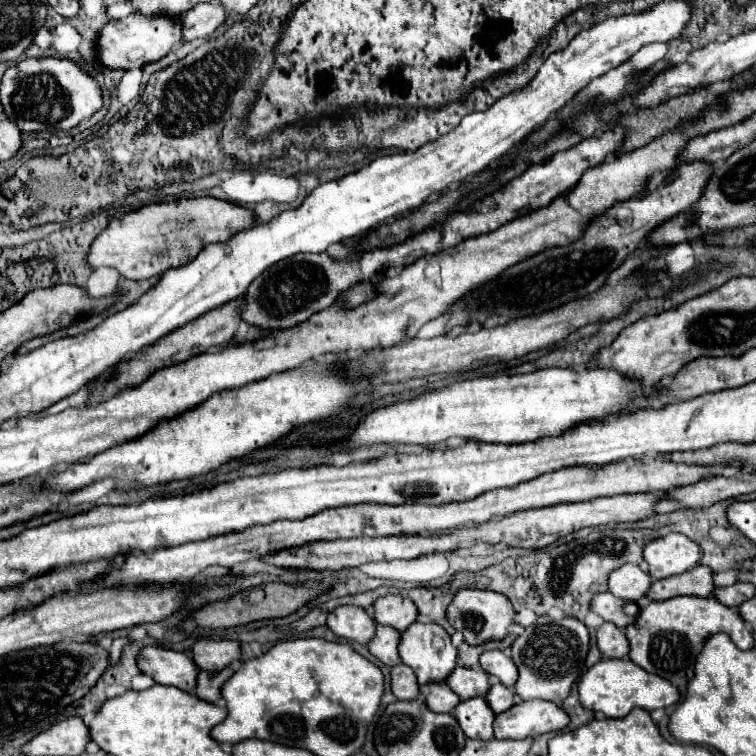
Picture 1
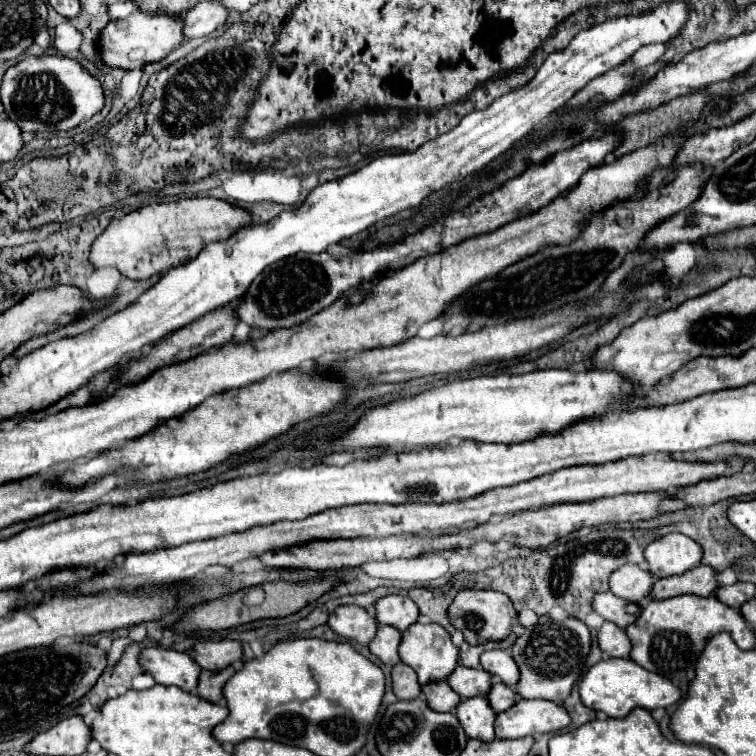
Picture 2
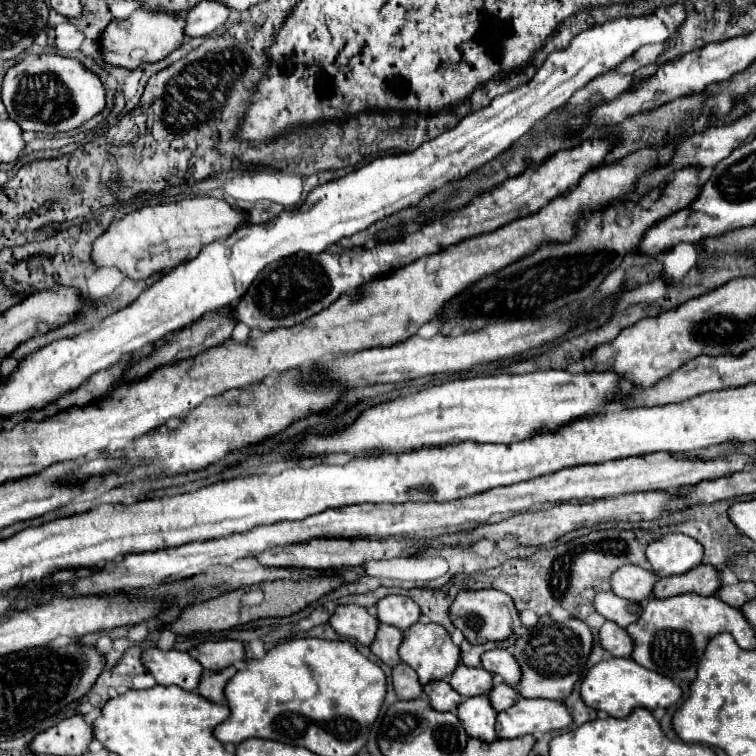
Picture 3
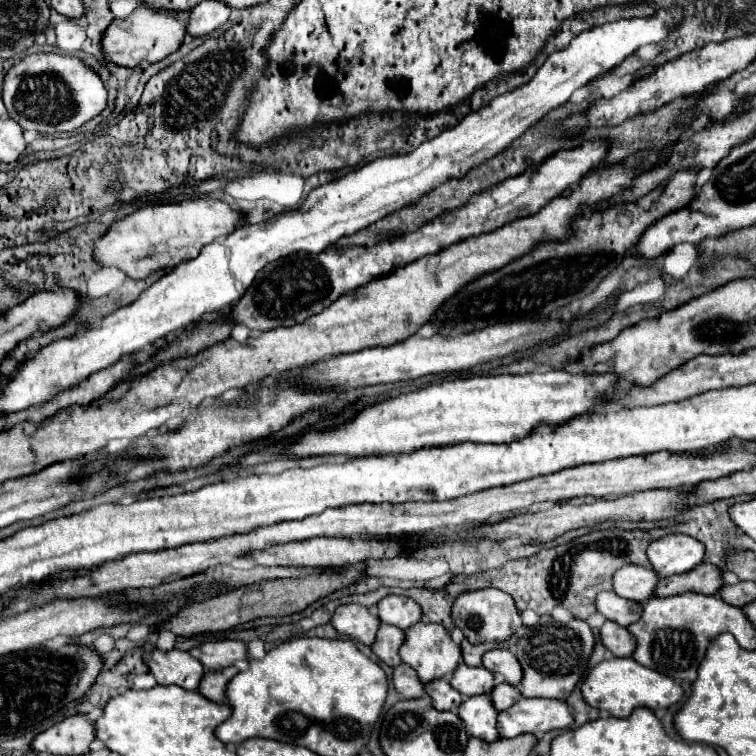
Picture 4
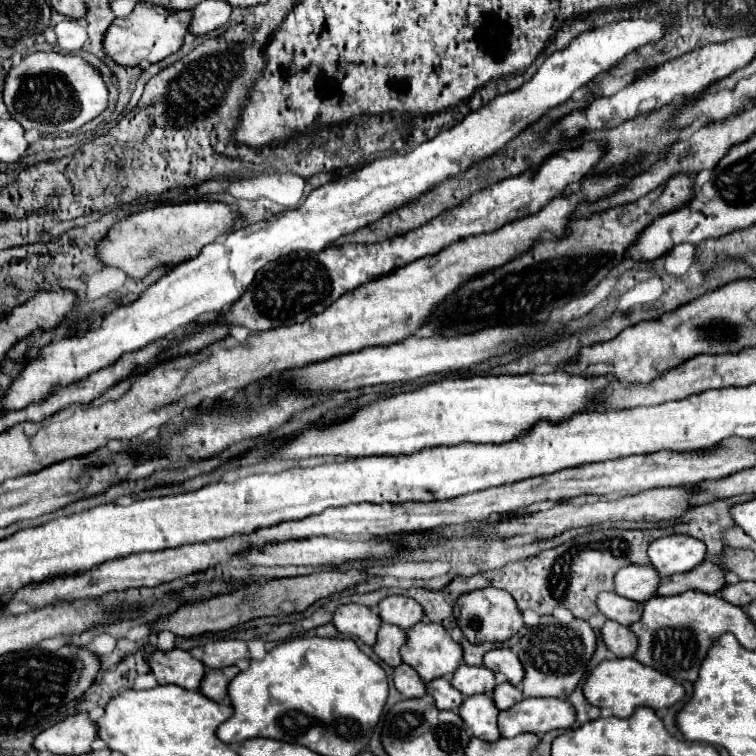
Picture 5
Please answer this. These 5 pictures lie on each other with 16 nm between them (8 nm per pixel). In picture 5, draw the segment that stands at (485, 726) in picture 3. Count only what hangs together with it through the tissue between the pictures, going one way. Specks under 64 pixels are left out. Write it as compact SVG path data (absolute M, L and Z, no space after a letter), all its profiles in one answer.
M476 694L472 698L466 698L458 710L464 724L468 724L472 736L482 738L486 742L494 742L500 738L498 732L498 708L494 706L494 700L486 694Z

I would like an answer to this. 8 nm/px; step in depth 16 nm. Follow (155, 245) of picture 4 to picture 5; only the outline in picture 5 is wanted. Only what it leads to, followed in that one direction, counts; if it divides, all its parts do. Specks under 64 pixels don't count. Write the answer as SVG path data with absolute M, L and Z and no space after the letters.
M192 200L144 208L116 222L108 234L96 242L96 256L104 266L116 266L130 278L144 278L154 268L176 266L194 258L206 244L232 232L236 218L238 214L218 200Z

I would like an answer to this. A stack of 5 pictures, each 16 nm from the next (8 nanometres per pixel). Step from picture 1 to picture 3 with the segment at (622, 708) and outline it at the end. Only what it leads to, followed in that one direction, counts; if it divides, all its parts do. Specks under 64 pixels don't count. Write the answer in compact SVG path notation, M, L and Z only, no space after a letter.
M606 658L592 666L588 674L582 678L580 696L582 702L594 710L602 710L614 718L626 718L638 706L648 710L670 708L672 704L680 702L682 690L666 676L660 676L656 672L642 668L640 664L634 664L632 658Z

